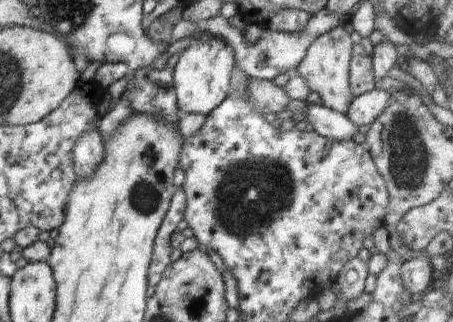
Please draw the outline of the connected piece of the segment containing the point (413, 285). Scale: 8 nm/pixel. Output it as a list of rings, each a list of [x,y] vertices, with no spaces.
[[[427,256],[411,258],[402,263],[400,278],[408,292],[413,294],[416,300],[418,300],[425,291],[429,291],[431,273],[433,273],[430,258],[431,257]]]

